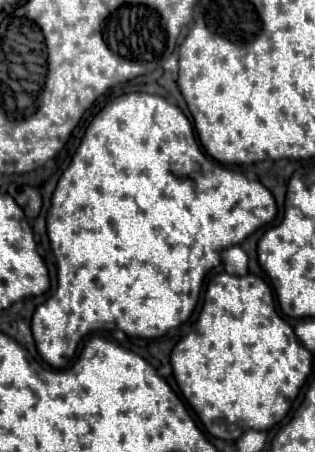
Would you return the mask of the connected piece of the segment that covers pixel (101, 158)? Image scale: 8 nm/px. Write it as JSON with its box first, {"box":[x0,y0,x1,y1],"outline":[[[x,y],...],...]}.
{"box":[31,93,277,369],"outline":[[[129,93],[129,95],[121,95],[121,97],[113,99],[107,107],[103,107],[95,115],[91,125],[87,127],[83,141],[73,157],[73,163],[59,179],[57,189],[51,199],[51,209],[49,209],[49,217],[47,217],[47,235],[49,235],[51,249],[57,259],[59,285],[57,285],[55,295],[51,299],[47,299],[47,305],[39,305],[33,313],[31,331],[33,331],[35,343],[37,343],[39,355],[51,367],[65,369],[75,359],[81,339],[87,337],[89,333],[113,331],[113,327],[117,327],[131,337],[145,337],[145,339],[163,337],[169,329],[179,327],[181,323],[185,323],[191,317],[191,313],[199,301],[203,279],[213,267],[217,267],[221,263],[221,253],[227,247],[243,243],[253,231],[271,223],[275,219],[275,215],[277,215],[277,205],[275,205],[275,199],[267,187],[263,187],[259,181],[249,181],[244,173],[228,169],[221,163],[213,161],[206,154],[204,155],[192,124],[187,121],[187,117],[183,115],[183,111],[179,107],[171,105],[167,99],[163,99],[159,95],[149,95],[149,93]]]}

